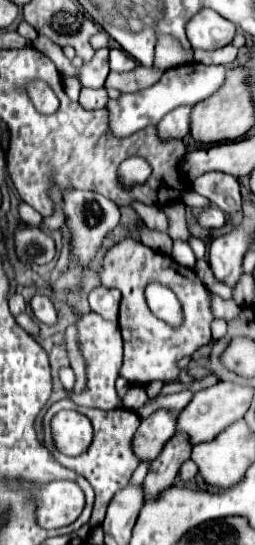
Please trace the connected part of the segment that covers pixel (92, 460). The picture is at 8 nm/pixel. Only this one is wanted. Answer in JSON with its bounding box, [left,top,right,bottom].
[43,400,139,528]

